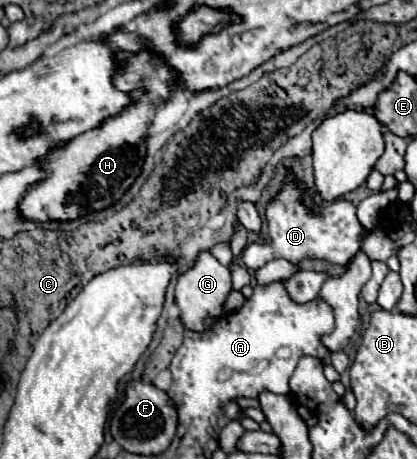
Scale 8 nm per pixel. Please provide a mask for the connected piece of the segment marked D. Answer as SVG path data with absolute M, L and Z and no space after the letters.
M290 169L290 175L286 177L282 189L266 205L266 221L268 221L266 241L250 243L242 251L242 261L248 269L258 269L272 259L286 259L294 265L302 263L304 259L322 259L332 265L346 267L350 259L360 251L364 239L368 237L368 231L360 225L356 217L356 205L346 199L338 199L330 201L320 209L310 209L306 195L308 191L298 185Z

